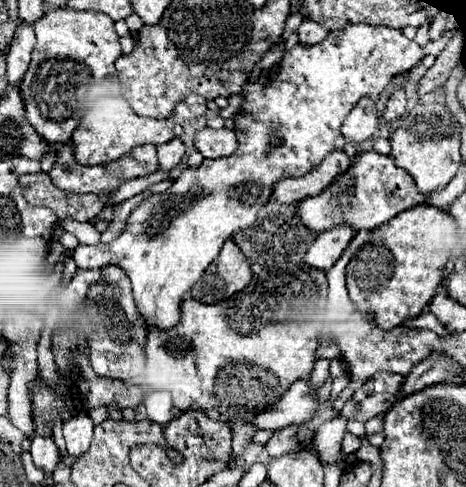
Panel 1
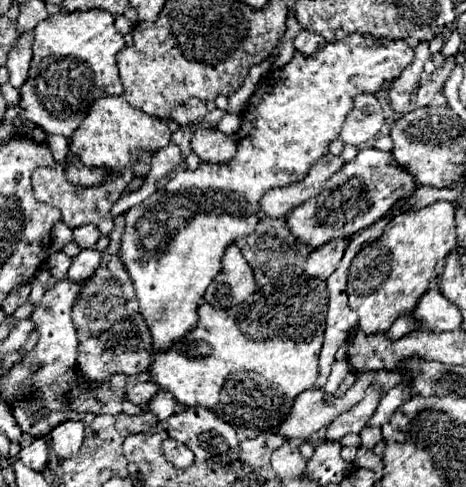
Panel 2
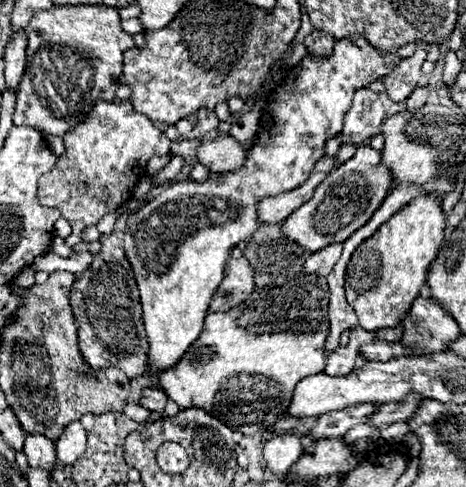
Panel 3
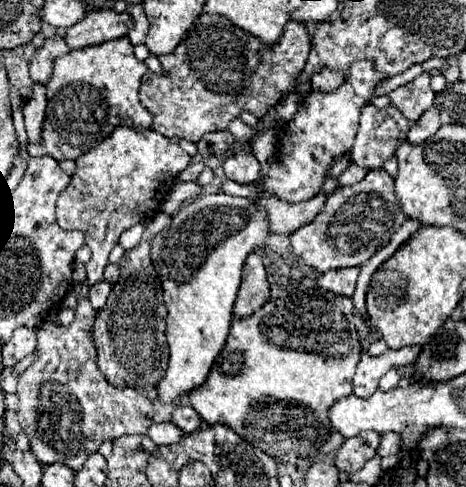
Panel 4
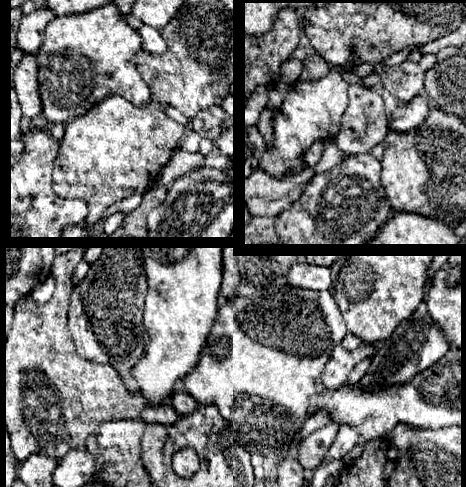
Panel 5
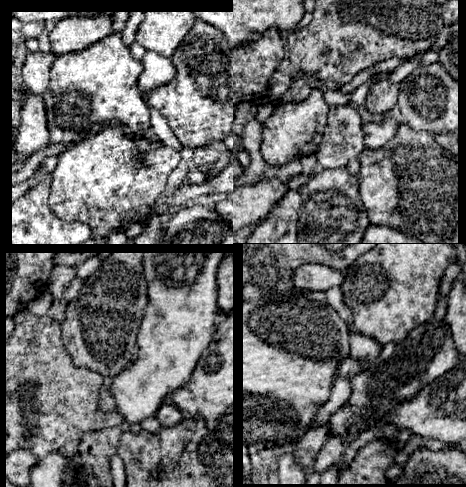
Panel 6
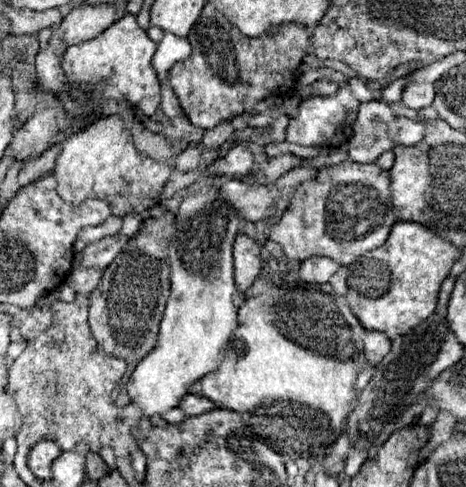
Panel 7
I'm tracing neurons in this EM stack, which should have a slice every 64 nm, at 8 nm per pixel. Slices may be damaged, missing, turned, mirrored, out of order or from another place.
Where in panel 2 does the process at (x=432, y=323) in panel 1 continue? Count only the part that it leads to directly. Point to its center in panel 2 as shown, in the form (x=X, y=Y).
(x=406, y=324)

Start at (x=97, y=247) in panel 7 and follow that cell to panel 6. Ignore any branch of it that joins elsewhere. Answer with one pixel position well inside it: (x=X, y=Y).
(x=87, y=268)

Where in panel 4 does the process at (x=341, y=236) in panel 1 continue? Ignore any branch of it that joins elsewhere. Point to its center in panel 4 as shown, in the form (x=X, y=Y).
(x=343, y=282)

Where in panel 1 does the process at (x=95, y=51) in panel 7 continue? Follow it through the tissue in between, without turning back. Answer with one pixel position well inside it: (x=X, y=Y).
(x=72, y=67)

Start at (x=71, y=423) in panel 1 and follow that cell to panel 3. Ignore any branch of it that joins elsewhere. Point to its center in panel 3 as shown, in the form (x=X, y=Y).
(x=71, y=445)

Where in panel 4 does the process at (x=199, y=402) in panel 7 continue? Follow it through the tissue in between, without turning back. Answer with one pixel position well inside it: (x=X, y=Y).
(x=184, y=417)

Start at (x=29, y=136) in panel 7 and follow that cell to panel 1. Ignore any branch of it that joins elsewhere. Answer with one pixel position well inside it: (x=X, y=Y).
(x=21, y=53)

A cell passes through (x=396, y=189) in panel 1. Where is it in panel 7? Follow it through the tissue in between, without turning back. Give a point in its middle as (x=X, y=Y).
(x=345, y=212)

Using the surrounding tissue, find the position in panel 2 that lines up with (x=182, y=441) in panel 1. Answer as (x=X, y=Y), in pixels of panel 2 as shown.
(x=185, y=439)

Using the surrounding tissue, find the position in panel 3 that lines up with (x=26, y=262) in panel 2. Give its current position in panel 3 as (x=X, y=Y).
(x=30, y=250)

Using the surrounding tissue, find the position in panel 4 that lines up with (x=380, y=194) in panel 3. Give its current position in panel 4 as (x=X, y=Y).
(x=401, y=220)

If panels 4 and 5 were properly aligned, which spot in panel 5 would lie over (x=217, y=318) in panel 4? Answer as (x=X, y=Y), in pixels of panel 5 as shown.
(x=198, y=303)

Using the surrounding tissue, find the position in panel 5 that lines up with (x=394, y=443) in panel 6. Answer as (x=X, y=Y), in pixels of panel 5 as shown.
(x=394, y=433)

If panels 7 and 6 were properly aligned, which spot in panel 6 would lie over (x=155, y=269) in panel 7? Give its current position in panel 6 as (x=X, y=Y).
(x=133, y=283)

